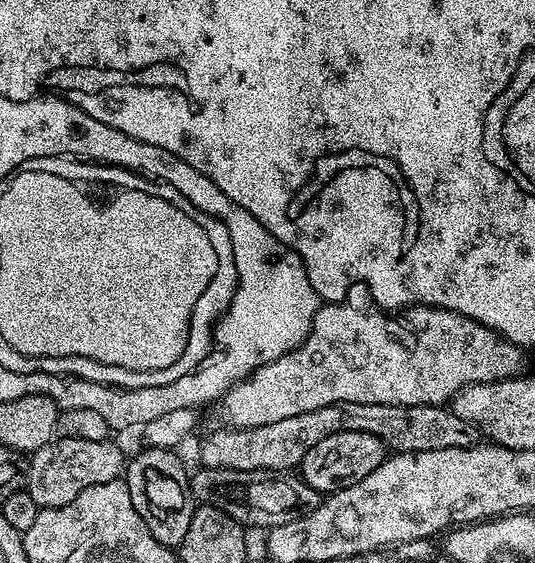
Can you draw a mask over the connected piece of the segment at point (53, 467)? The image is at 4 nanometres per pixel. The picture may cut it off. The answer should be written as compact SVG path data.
M58 437L51 439L47 445L38 448L29 458L30 470L24 473L24 488L36 499L39 509L55 509L64 507L64 503L72 503L80 491L92 487L96 483L108 483L119 480L128 464L122 458L122 449L113 445L113 440L97 441L96 439L68 439Z

